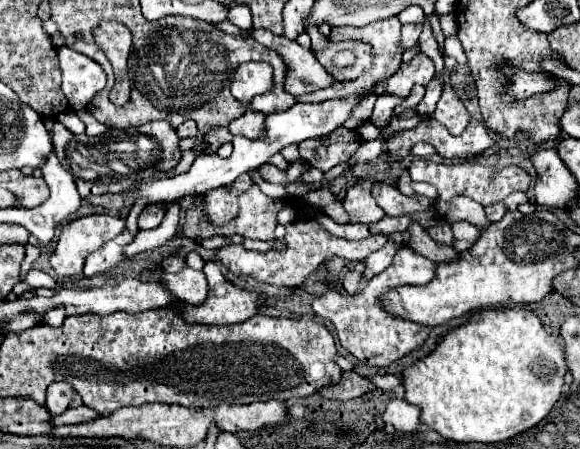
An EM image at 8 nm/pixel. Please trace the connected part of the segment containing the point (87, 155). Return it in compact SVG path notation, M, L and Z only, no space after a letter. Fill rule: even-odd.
M151 121L129 129L109 129L97 137L73 135L61 123L55 123L51 129L51 139L61 165L65 161L65 169L73 175L83 199L93 195L125 193L141 179L147 179L159 171L171 171L181 159L181 151L177 147L179 137L165 121Z

